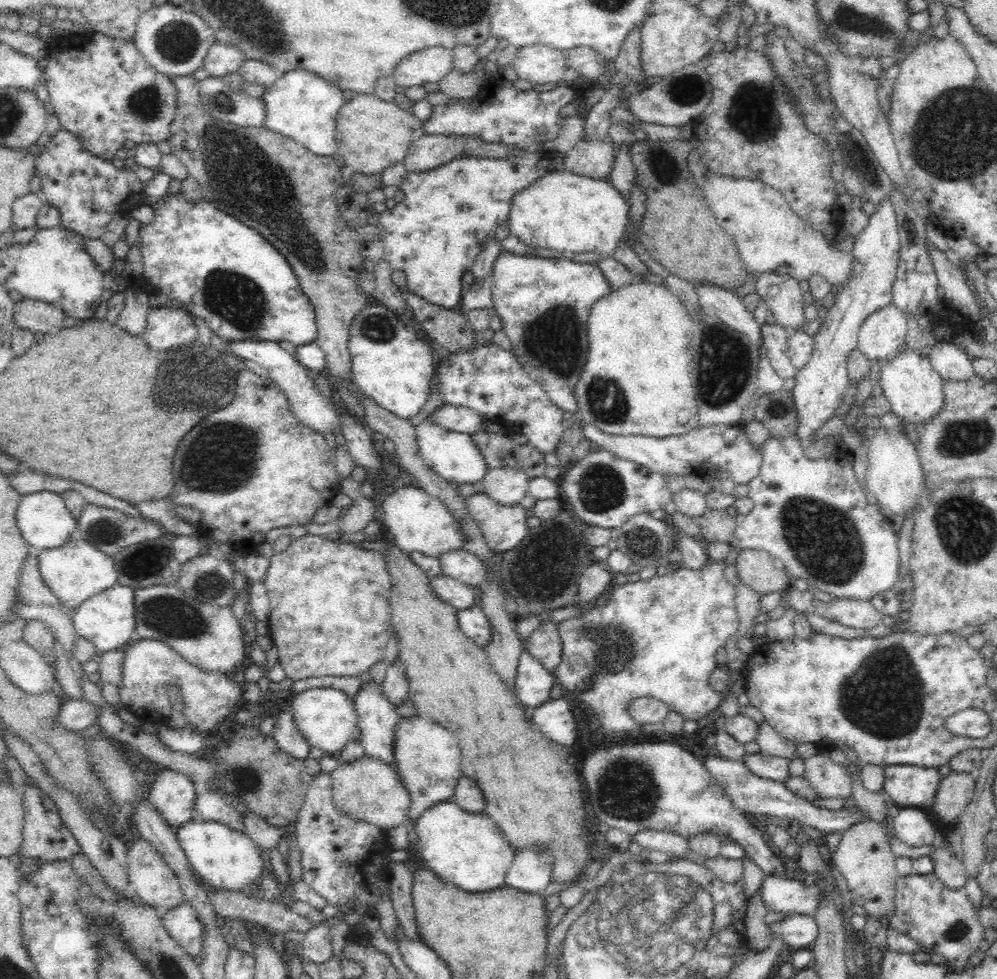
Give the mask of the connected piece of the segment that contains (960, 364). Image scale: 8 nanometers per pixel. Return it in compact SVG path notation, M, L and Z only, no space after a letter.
M937 343L929 353L933 369L944 381L963 381L974 373L972 357L954 343Z

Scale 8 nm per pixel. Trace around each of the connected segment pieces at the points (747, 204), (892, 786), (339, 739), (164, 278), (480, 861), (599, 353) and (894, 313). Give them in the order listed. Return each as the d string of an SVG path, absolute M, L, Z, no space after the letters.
M692 168L694 173L694 180L698 182L698 187L704 192L710 210L714 212L718 224L734 236L736 246L738 247L740 259L744 262L748 279L752 279L754 275L762 274L763 272L777 272L786 274L799 280L805 284L810 276L819 274L824 276L834 289L846 282L850 278L852 272L852 265L854 256L852 252L845 252L838 250L834 245L830 244L822 233L816 231L809 224L804 222L786 202L782 193L768 184L764 184L760 180L746 180L745 178L730 178L729 176L720 176L719 174L712 174L710 178L700 178L702 168Z
M910 764L884 767L884 774L883 788L899 808L923 808L923 803L935 796L942 778L938 767L924 768Z
M330 687L308 688L304 692L296 693L296 696L290 702L288 710L292 712L294 723L296 723L296 727L303 734L308 745L320 748L324 754L337 754L347 743L353 740L352 734L357 728L357 712L353 705L353 699L341 690Z
M182 193L166 194L156 204L149 205L153 207L154 220L140 225L137 242L144 260L137 283L140 287L150 291L161 290L173 303L181 303L191 314L205 320L212 332L226 341L286 340L302 346L315 340L317 322L314 307L299 287L293 268L286 264L286 258L282 258L266 238L204 198L190 203Z
M450 799L422 812L415 822L415 832L415 848L424 866L446 882L468 892L489 891L504 884L514 850L488 815L462 810Z
M636 279L634 283L612 289L610 294L597 300L587 320L587 361L574 389L577 418L608 434L654 438L680 436L698 427L697 401L690 380L693 366L691 342L696 325L678 295L666 289L662 283Z
M890 304L879 308L864 319L857 334L856 350L871 363L886 359L904 344L907 326L905 313L898 307Z

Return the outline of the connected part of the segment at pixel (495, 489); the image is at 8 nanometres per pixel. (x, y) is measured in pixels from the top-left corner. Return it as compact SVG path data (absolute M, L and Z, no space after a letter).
M508 466L488 469L481 480L483 494L502 505L518 505L528 494L529 477Z

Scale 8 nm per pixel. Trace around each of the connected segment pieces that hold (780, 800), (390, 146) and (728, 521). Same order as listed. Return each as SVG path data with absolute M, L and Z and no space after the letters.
M704 756L702 762L714 780L724 789L732 804L744 813L759 816L762 820L771 818L796 818L802 826L811 826L826 833L844 832L853 824L863 820L865 810L861 808L840 808L831 810L812 805L810 800L800 798L790 792L783 782L760 778L749 772L743 761L725 759L724 757Z
M356 93L342 105L336 120L337 152L343 156L346 165L352 166L353 172L360 172L363 175L381 173L391 164L403 162L413 140L426 133L423 124L422 120L400 108L393 101L382 100L371 93Z
M707 509L700 516L691 519L700 528L705 541L729 543L733 538L736 522L725 510Z

